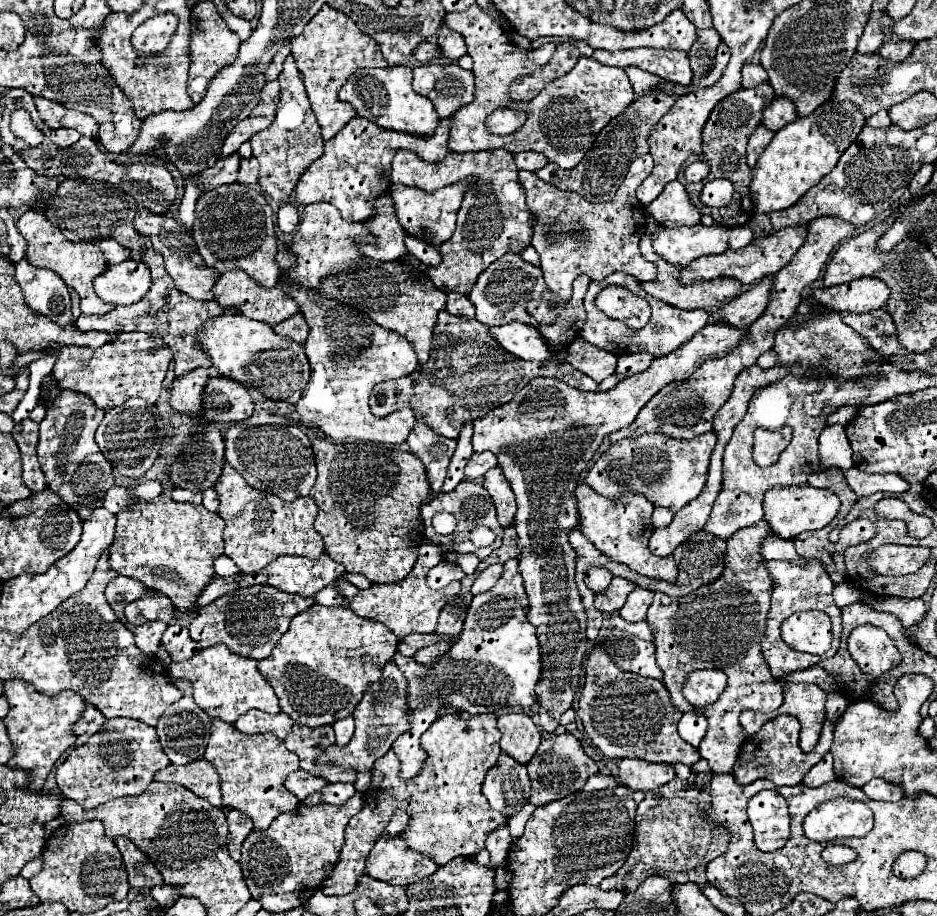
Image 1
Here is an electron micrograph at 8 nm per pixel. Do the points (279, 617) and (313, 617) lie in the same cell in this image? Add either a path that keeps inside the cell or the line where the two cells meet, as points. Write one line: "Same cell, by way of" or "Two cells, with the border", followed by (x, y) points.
Two cells, with the border (258, 661), (270, 656), (278, 640), (288, 631), (292, 618), (315, 603)

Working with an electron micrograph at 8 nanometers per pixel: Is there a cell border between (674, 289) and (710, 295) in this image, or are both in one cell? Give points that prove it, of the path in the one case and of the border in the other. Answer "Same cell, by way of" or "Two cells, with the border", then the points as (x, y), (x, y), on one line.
Same cell, by way of (692, 297)

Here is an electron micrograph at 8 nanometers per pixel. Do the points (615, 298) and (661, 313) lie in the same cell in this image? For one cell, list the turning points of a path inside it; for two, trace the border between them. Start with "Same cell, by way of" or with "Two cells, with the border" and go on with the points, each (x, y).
Two cells, with the border (641, 327), (646, 326), (648, 323), (651, 306), (645, 298), (633, 293), (625, 285), (605, 285), (596, 296), (596, 299)

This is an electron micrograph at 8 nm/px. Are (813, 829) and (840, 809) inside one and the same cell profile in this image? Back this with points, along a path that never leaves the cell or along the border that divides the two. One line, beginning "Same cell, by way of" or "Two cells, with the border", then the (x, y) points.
Same cell, by way of (827, 819)

